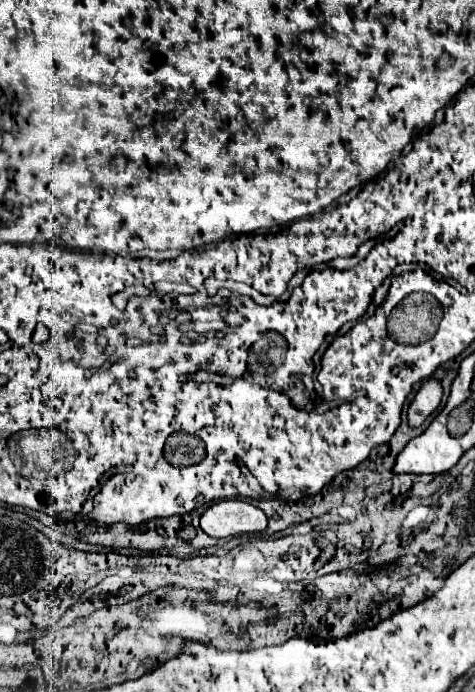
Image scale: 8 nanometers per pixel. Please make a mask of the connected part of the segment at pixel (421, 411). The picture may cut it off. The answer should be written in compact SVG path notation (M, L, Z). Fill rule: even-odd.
M429 379L423 383L423 387L415 395L415 399L407 411L409 427L421 427L425 423L425 419L439 407L441 393L443 393L443 389L437 379Z

